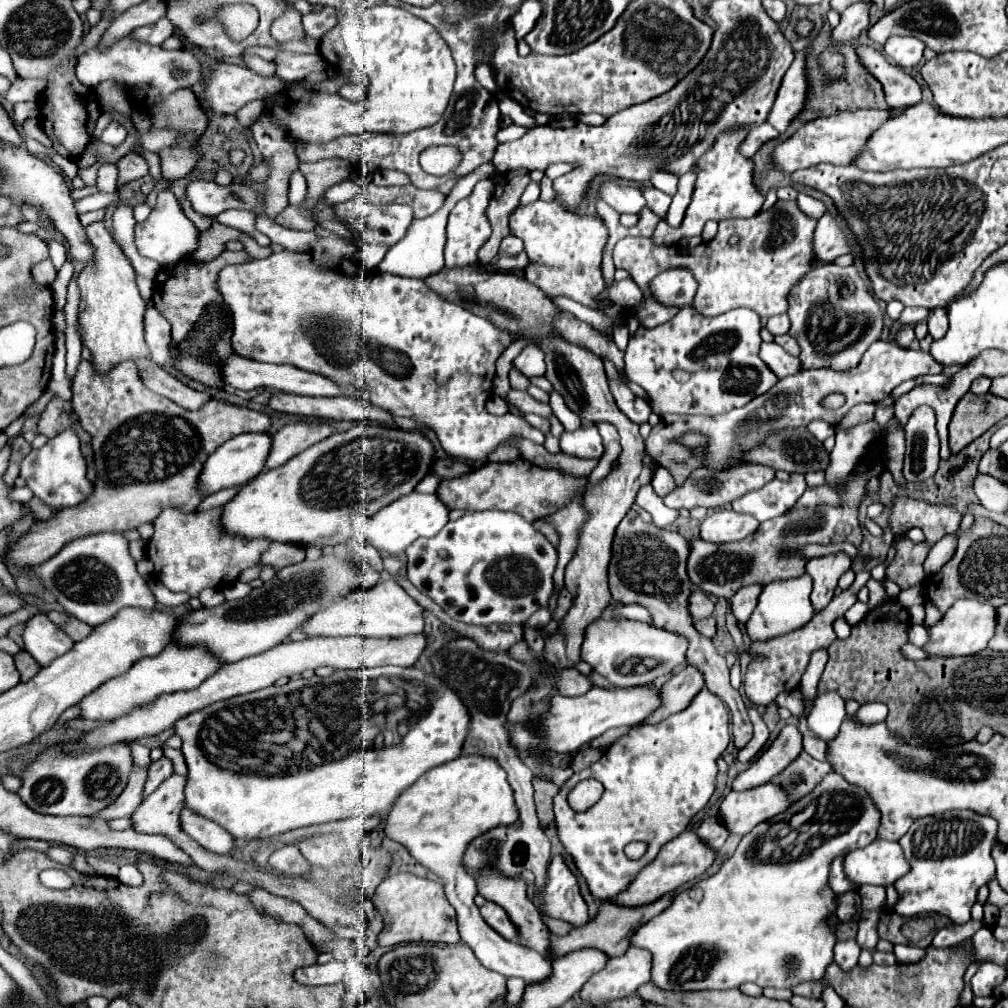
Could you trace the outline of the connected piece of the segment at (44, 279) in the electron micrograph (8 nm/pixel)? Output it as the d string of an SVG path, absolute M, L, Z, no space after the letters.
M51 260L33 266L33 278L39 284L51 284L55 280L55 276L57 276L57 270L55 270L55 266L51 266Z

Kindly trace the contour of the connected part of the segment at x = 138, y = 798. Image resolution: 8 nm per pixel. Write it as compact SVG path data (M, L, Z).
M133 764L131 774L129 774L129 782L127 782L127 788L123 790L123 794L109 808L105 808L105 812L99 812L97 816L101 816L103 820L131 816L131 812L143 802L145 780L147 780L147 768L139 768Z

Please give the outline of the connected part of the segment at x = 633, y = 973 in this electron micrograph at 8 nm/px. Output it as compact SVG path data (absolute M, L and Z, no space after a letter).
M629 948L619 958L611 958L609 964L593 976L583 988L581 998L593 1006L601 1006L607 1000L625 998L635 992L641 984L649 982L653 956L643 948Z

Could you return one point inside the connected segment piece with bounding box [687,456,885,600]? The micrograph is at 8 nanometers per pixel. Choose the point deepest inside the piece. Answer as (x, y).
(824, 515)

